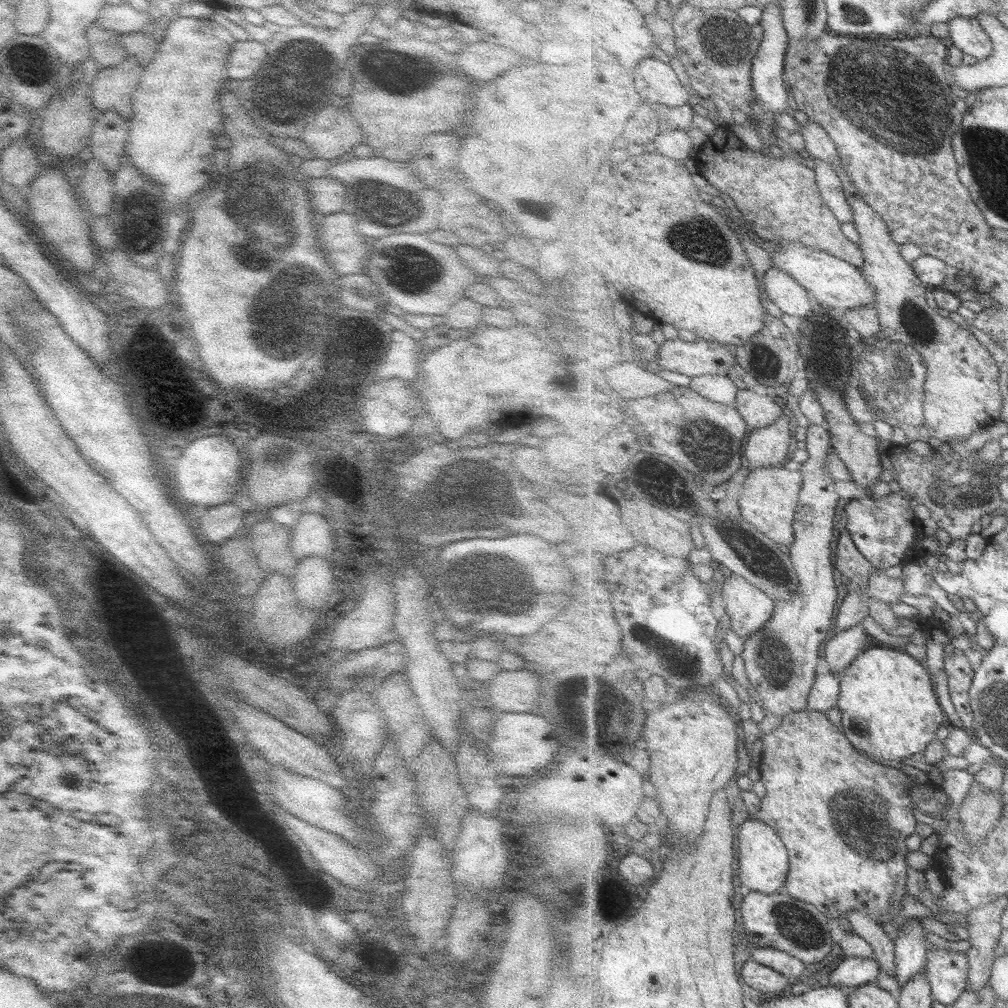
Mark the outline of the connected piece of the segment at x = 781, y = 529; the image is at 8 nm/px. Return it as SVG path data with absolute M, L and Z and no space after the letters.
M791 467L753 468L744 483L744 491L738 498L742 516L755 524L760 532L769 536L785 549L795 543L795 522L800 506L801 490L805 483L803 472Z

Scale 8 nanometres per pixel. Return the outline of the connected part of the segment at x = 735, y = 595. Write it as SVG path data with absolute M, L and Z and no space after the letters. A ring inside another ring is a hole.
M738 574L726 578L722 602L722 613L733 622L732 630L745 641L768 627L777 607L767 592Z

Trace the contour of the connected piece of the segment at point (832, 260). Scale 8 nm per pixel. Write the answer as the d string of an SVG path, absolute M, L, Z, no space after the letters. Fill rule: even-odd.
M780 243L773 255L775 258L774 267L793 276L800 285L814 295L814 298L822 306L832 308L832 312L844 314L850 309L876 306L876 291L868 283L864 270L847 260L800 243Z

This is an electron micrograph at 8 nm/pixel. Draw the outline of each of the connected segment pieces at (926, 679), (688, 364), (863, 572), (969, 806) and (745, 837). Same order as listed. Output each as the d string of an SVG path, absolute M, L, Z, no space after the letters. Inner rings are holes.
M872 647L858 657L845 671L842 678L842 695L837 706L843 714L843 731L852 744L868 757L897 762L926 751L937 740L936 734L946 722L946 714L936 694L937 686L934 686L930 672L920 660L898 650Z
M678 337L675 340L669 339L661 344L658 364L666 370L680 372L688 376L698 377L704 375L727 375L734 364L738 363L737 355L732 354L730 345L697 338L688 342Z
M844 530L838 538L837 567L854 585L861 590L869 587L869 582L879 568L862 554L849 530Z
M975 780L968 798L960 810L961 820L965 823L965 833L973 846L987 842L989 834L997 829L1005 811L1002 802L1003 790L988 792Z
M748 820L740 830L740 864L742 864L742 884L751 891L764 894L785 892L787 880L791 876L791 852L787 844L766 822Z

